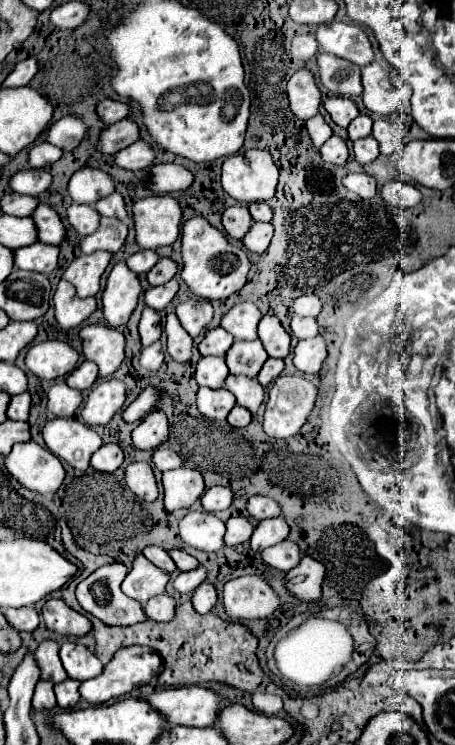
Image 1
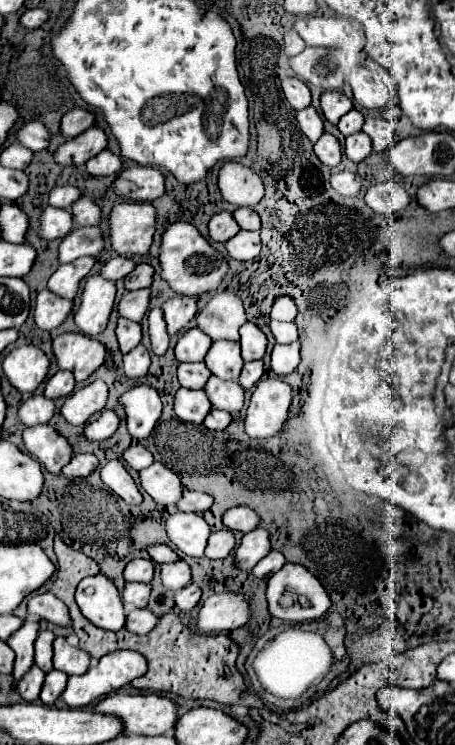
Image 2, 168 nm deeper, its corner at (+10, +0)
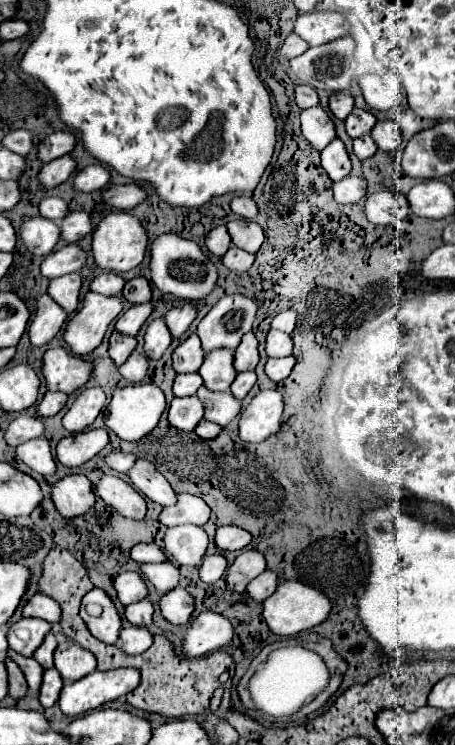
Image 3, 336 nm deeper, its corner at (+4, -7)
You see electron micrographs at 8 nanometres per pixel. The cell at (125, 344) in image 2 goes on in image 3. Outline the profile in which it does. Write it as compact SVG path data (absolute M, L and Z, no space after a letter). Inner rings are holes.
M114 331L110 335L110 349L108 351L110 351L110 357L114 359L114 363L122 365L132 355L132 351L136 349L136 345L138 345L136 337L130 337L130 335Z

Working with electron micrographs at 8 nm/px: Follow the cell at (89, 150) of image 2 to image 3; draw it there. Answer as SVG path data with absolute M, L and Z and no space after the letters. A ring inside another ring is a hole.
M68 153L64 157L58 157L58 159L50 161L50 163L44 163L38 177L40 177L40 183L50 189L50 187L56 187L56 185L64 183L74 173L74 169L76 169L76 161Z

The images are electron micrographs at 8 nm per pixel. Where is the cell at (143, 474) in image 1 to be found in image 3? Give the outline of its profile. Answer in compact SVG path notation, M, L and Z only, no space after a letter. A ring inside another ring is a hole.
M104 475L96 485L96 495L100 495L108 505L112 505L118 513L130 519L144 519L146 501L144 497L124 479Z

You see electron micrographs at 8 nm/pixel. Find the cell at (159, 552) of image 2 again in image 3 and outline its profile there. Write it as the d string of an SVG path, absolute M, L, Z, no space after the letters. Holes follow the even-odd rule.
M140 543L140 545L136 545L132 549L132 559L138 561L138 563L166 563L166 561L170 561L168 555L154 543L150 543L150 545L142 545Z

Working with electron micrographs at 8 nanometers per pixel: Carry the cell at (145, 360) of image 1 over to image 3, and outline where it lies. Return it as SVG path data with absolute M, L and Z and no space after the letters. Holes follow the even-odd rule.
M134 351L130 359L124 365L120 365L120 375L128 383L142 383L144 377L148 375L148 357L144 353Z

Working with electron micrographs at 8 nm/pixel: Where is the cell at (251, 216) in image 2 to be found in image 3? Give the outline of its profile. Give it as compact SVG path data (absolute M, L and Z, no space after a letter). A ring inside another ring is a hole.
M238 219L238 221L230 221L226 223L228 233L232 237L232 245L246 249L250 253L256 253L264 241L264 231L256 221L246 221L246 219Z

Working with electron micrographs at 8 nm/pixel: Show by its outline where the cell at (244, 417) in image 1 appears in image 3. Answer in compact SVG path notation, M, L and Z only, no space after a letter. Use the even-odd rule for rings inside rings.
M200 421L200 425L196 425L194 431L196 431L196 435L202 437L202 439L216 439L216 437L220 435L222 427L216 425L216 423L210 423L210 421Z

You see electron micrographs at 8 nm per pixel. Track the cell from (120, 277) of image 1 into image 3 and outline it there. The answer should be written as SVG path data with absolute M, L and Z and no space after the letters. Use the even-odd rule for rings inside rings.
M86 293L82 309L70 319L64 339L74 355L88 355L94 351L110 325L110 321L122 311L122 301L118 297L108 297L100 293Z

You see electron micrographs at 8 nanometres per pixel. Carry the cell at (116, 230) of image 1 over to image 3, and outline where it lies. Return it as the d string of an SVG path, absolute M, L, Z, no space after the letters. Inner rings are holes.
M70 243L54 253L50 253L44 261L42 261L42 275L48 279L54 277L62 277L74 271L80 271L86 263L86 251L78 245L78 243Z

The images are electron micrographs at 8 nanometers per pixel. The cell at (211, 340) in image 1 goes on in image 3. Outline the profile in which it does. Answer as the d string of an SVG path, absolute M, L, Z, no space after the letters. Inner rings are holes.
M190 335L186 341L178 345L174 349L172 361L178 373L196 373L204 363L204 349L198 335Z

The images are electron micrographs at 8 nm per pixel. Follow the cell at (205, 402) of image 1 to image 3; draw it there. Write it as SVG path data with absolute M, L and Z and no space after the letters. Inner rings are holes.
M196 395L172 399L168 409L168 421L172 427L180 431L194 431L202 419L204 419L204 405L200 399L196 399Z

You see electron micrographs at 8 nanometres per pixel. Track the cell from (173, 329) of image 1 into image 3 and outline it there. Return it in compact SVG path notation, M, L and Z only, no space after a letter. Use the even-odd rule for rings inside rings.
M154 319L148 329L146 329L146 337L144 337L144 353L150 359L160 359L164 355L164 351L170 347L172 343L172 335L168 333L168 327L162 319Z

